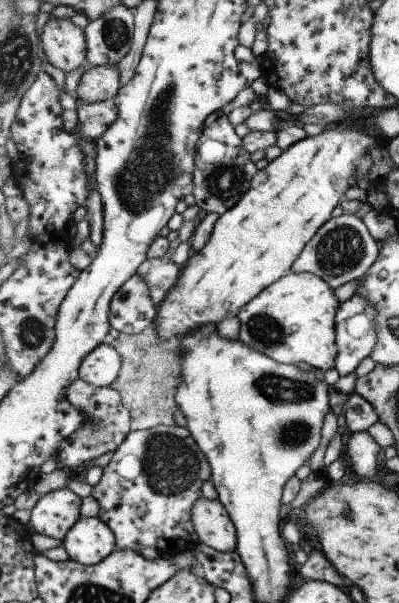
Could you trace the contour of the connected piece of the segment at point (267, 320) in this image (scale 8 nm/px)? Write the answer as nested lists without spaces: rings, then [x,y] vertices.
[[[294,272],[263,290],[243,308],[239,314],[242,322],[241,341],[282,363],[306,363],[323,371],[337,369],[337,316],[342,304],[327,280],[315,273]]]

